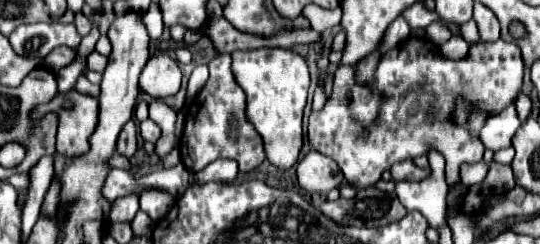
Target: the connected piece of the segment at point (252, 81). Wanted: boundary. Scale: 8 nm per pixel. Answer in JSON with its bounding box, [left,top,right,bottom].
[232,49,310,171]

